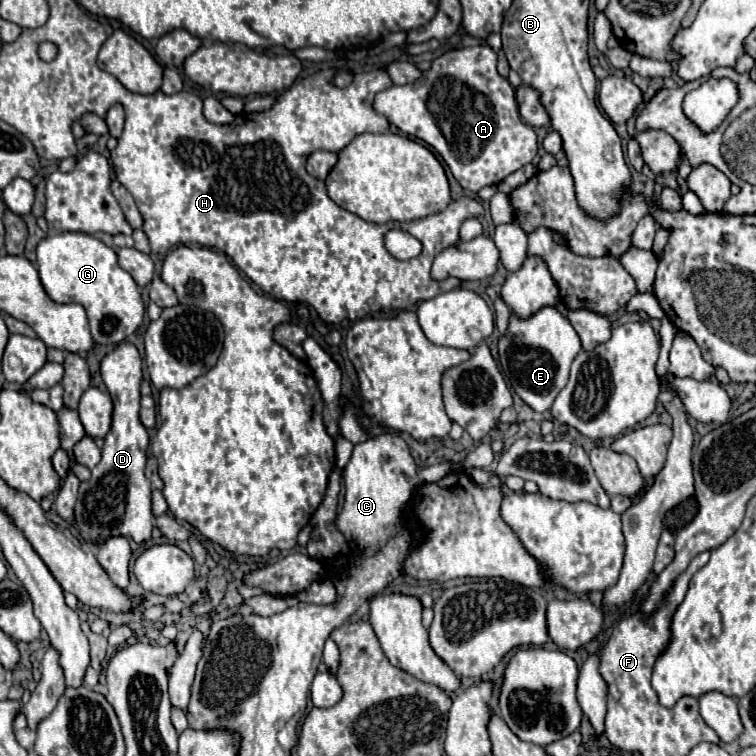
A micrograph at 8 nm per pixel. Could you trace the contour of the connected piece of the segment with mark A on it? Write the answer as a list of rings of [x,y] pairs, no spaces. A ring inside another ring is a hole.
[[[488,45],[446,51],[444,55],[436,57],[430,69],[424,71],[414,83],[392,85],[380,91],[374,99],[374,111],[384,115],[402,133],[422,139],[432,149],[436,149],[450,167],[456,181],[472,193],[486,185],[498,185],[506,175],[530,163],[536,155],[536,133],[520,119],[514,89],[508,79],[498,75],[496,53]]]

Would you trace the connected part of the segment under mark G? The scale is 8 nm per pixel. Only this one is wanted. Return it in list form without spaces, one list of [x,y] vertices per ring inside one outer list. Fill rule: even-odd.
[[[60,233],[42,239],[38,245],[38,273],[52,301],[84,305],[94,343],[118,345],[140,327],[144,303],[138,285],[132,275],[118,265],[114,249],[96,237],[86,233]]]

